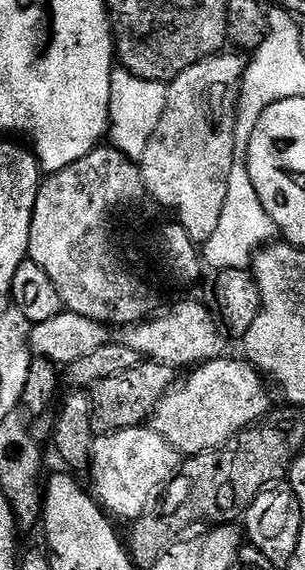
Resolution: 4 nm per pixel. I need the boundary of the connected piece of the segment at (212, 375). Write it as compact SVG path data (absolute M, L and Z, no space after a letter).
M222 356L200 363L190 373L194 374L186 382L178 381L153 410L152 429L163 435L182 455L192 456L206 450L217 450L231 441L240 430L257 425L270 413L270 383L252 362L229 357Z

